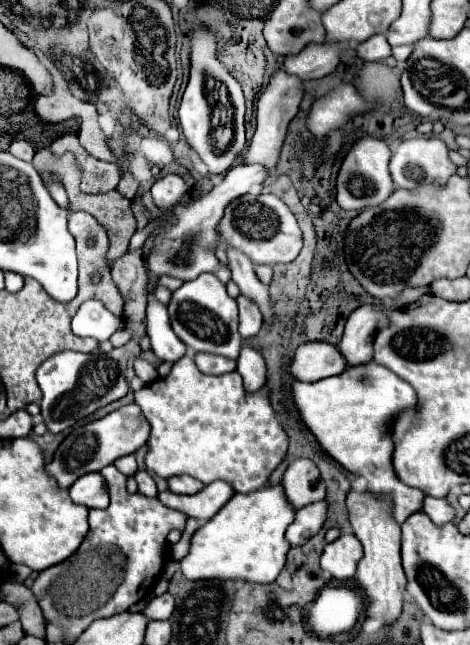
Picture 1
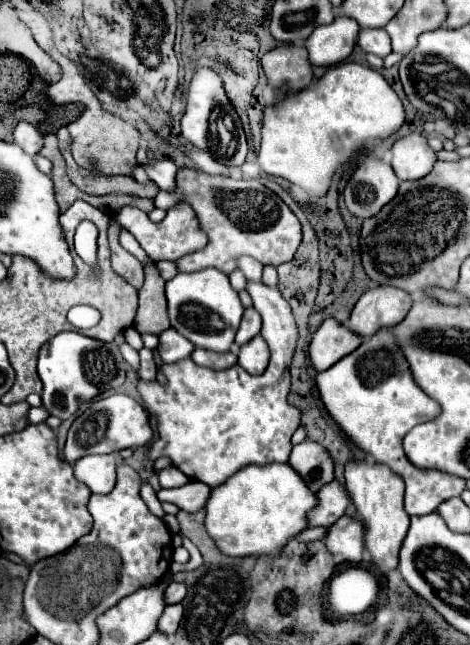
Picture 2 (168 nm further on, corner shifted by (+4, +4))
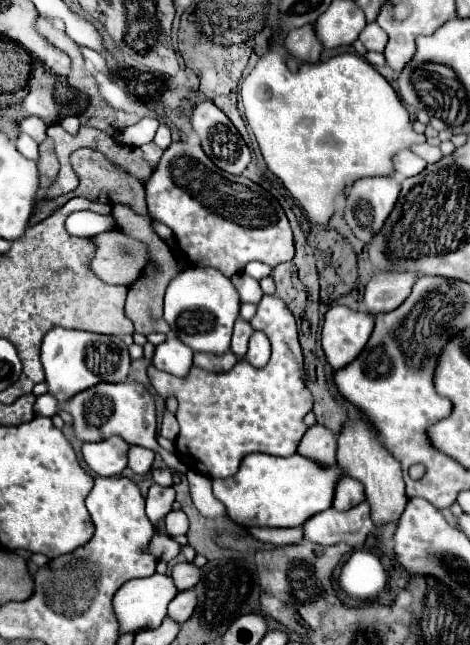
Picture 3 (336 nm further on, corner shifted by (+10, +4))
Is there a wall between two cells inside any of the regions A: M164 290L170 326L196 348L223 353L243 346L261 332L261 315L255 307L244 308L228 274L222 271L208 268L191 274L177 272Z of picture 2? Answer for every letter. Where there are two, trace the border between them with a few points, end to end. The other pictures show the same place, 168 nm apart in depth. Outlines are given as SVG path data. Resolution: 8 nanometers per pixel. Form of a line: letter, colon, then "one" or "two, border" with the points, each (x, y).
A: two, border (244, 308), (233, 341), (235, 346)

